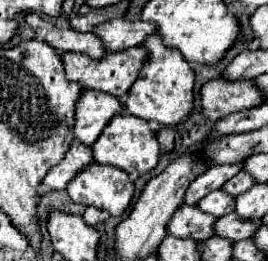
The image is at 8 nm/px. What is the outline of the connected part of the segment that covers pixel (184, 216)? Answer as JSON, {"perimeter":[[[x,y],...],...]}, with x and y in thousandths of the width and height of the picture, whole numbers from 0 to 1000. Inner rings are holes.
{"perimeter":[[[675,789],[631,851],[631,897],[660,912],[720,912],[720,920],[772,920],[802,904],[802,851],[810,835],[787,820],[750,812],[735,789]]]}

